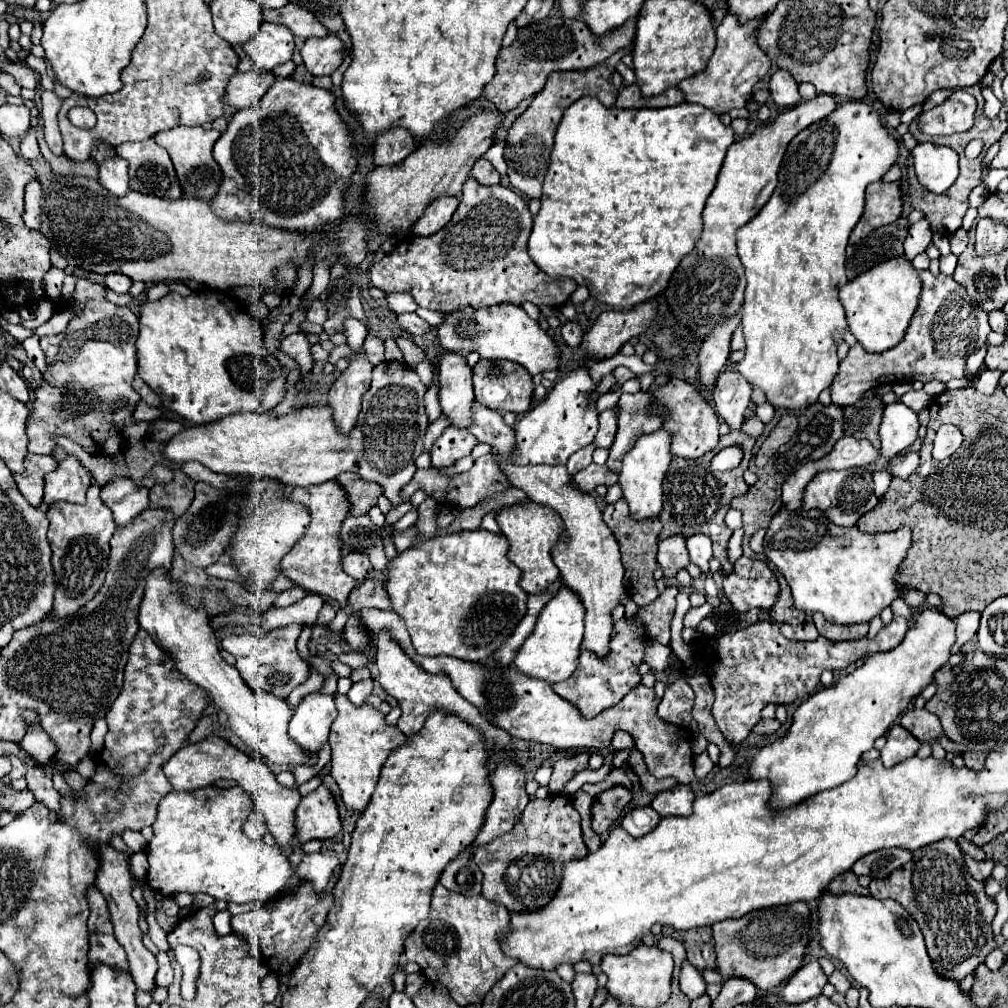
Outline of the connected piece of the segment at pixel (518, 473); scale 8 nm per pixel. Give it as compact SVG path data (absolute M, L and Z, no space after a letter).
M474 403L472 423L468 425L468 431L478 439L478 443L486 443L492 447L492 455L494 459L498 459L498 467L502 469L510 485L522 489L528 499L552 507L562 517L564 533L562 539L552 547L552 561L560 569L564 585L576 591L586 607L586 633L582 647L598 653L600 657L606 655L614 627L610 611L620 603L620 597L624 595L624 567L620 563L618 543L606 527L596 499L574 487L572 475L566 471L566 465L516 465L512 461L512 453L516 447L514 429L504 423L498 411L490 411L484 405Z

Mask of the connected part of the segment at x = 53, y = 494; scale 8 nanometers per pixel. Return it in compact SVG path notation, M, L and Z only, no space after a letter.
M68 455L56 471L46 475L44 503L50 507L58 501L86 503L86 491L90 487L90 475L74 455Z

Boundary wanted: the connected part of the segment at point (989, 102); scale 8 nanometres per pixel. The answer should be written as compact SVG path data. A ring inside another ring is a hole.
M984 87L982 89L982 95L984 95L984 99L986 99L986 105L984 105L984 115L988 117L988 119L994 119L996 115L998 115L998 111L1000 111L1000 99L992 93L992 87Z

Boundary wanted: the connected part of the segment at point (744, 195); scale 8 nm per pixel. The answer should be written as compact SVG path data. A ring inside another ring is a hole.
M816 95L810 101L800 101L792 109L780 113L774 121L758 127L750 137L734 141L724 157L714 193L710 193L704 209L704 231L698 245L680 261L678 269L664 291L664 297L676 319L684 323L698 339L704 339L710 329L730 313L738 313L744 301L744 265L736 251L736 229L746 225L770 199L776 189L776 177L788 143L814 121L824 119L836 109L832 95Z

